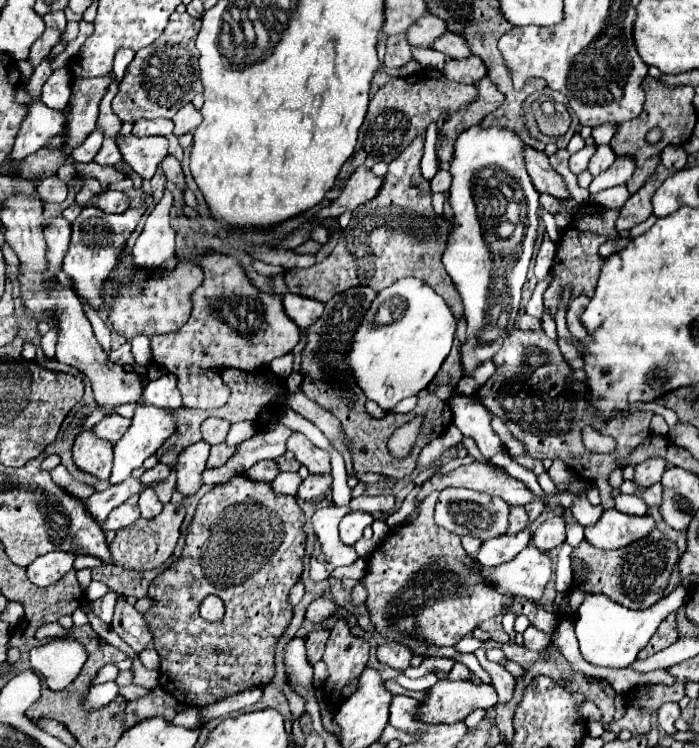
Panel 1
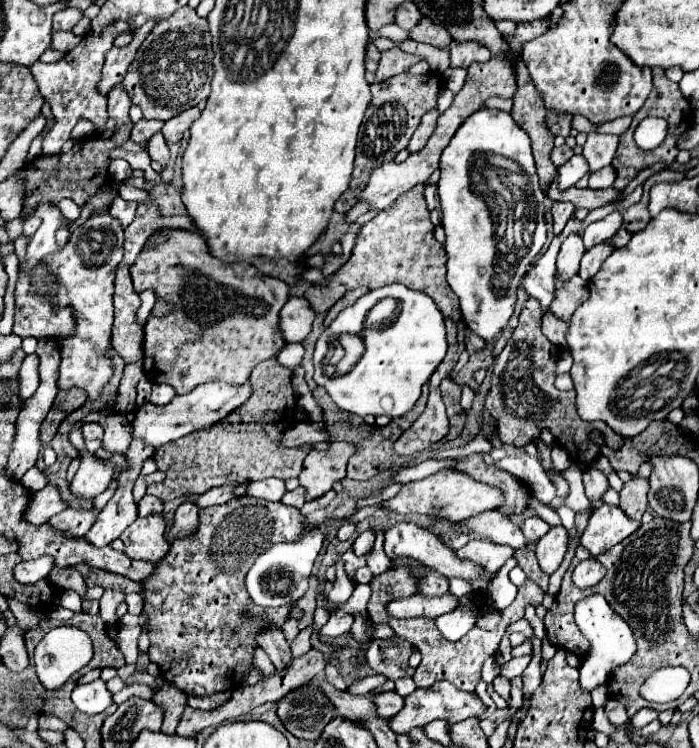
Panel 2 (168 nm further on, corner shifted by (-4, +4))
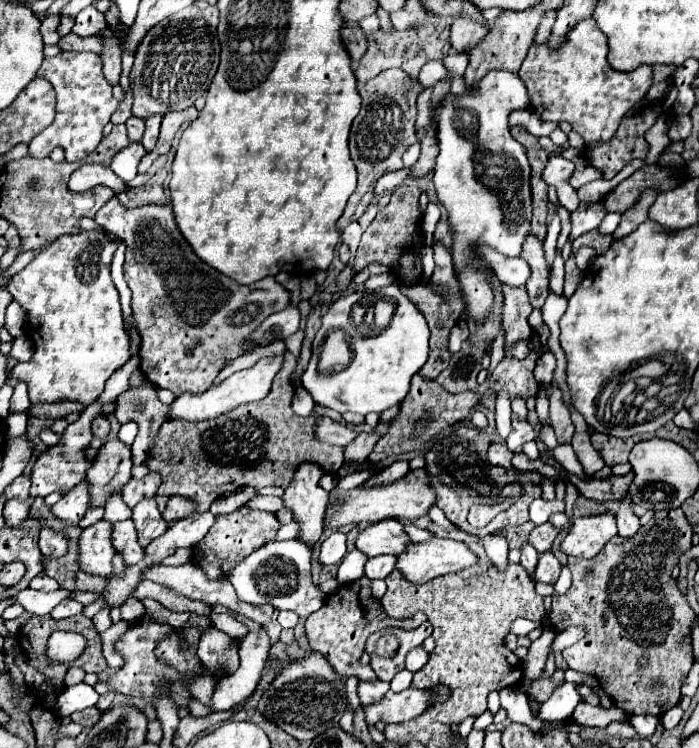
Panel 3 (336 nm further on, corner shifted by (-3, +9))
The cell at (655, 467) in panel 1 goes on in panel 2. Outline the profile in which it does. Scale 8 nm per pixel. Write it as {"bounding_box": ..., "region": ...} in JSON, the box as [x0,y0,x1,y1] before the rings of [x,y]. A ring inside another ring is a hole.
{"bounding_box":[620,480,648,522],"region":[[[630,480],[624,484],[624,488],[620,490],[620,508],[624,510],[624,514],[628,514],[632,520],[640,522],[642,514],[648,508],[648,480]]]}

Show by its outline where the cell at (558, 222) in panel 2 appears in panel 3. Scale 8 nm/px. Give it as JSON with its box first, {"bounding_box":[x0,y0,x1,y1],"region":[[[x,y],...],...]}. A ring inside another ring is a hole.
{"bounding_box":[551,251,565,295],"region":[[[555,251],[553,261],[553,273],[551,273],[551,289],[555,289],[557,295],[563,295],[563,275],[565,275],[565,261],[561,257],[561,251]]]}

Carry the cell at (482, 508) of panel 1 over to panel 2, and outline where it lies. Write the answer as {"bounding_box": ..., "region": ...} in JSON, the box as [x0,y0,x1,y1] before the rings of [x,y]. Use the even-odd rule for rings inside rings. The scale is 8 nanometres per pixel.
{"bounding_box":[466,510,528,550],"region":[[[486,510],[478,516],[472,516],[466,520],[466,524],[470,530],[478,532],[480,536],[488,536],[496,544],[504,544],[514,550],[526,550],[526,546],[528,546],[522,530],[516,524],[512,524],[508,516],[504,516],[496,510]]]}

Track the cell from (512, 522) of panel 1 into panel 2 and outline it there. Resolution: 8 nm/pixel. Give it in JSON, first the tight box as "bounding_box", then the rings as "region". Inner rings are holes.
{"bounding_box":[522,516,550,542],"region":[[[538,516],[526,518],[524,526],[522,526],[522,532],[524,532],[524,536],[526,536],[528,542],[538,542],[548,530],[550,530],[550,526],[544,520],[540,520]]]}

